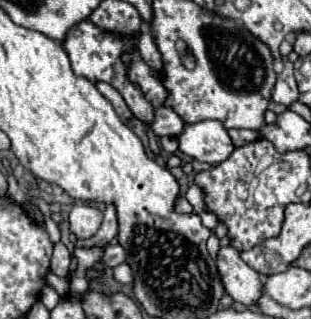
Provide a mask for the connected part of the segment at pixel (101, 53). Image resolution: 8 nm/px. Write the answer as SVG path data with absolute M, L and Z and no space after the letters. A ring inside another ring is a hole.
M81 21L77 25L73 25L69 31L67 31L67 37L63 41L63 49L65 53L69 55L69 61L71 61L71 69L75 75L83 75L87 77L89 81L105 81L109 85L113 85L125 99L127 107L131 109L131 113L139 119L143 119L145 123L149 123L149 117L153 117L153 107L151 103L143 97L143 93L139 91L137 85L133 85L129 79L127 79L127 67L123 65L121 61L121 53L125 49L129 49L131 45L137 43L137 37L133 41L121 37L121 35L115 35L115 33L107 33L107 31L101 31L99 27L95 27L91 21Z

